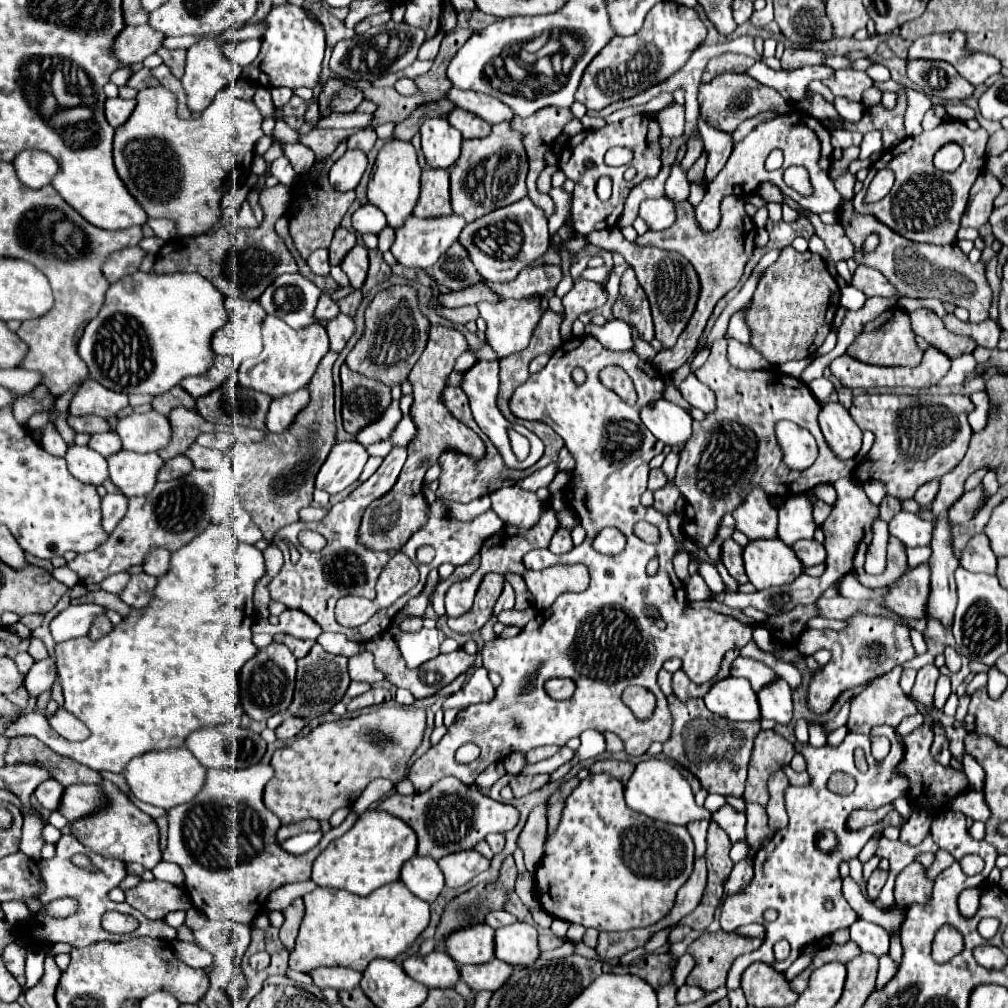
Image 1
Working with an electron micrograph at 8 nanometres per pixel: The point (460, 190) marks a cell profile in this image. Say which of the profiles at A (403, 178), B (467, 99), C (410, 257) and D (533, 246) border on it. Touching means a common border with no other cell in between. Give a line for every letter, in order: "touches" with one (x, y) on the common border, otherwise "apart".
A: apart
B: touches (501, 123)
C: touches (460, 216)
D: touches (495, 209)

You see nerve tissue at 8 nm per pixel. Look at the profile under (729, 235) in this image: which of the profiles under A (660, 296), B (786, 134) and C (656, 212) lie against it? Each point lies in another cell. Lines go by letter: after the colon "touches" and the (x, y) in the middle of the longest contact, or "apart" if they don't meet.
A: touches (697, 275)
B: touches (720, 214)
C: touches (670, 225)

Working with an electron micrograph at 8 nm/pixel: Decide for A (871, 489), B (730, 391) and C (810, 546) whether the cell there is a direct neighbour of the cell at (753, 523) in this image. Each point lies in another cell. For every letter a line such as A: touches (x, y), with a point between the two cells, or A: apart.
A: apart
B: touches (748, 495)
C: apart

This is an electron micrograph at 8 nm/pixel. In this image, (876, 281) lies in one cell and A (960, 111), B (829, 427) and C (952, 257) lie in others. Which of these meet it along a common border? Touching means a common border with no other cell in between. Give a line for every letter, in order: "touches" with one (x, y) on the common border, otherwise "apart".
A: apart
B: apart
C: touches (885, 277)

